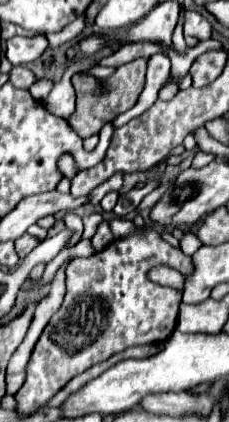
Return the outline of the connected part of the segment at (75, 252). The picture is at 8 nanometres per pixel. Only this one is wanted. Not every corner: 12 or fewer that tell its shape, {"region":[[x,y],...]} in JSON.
{"region":[[90,240],[63,249],[46,266],[39,280],[28,278],[31,285],[48,284],[67,260],[87,258],[95,253]]}

